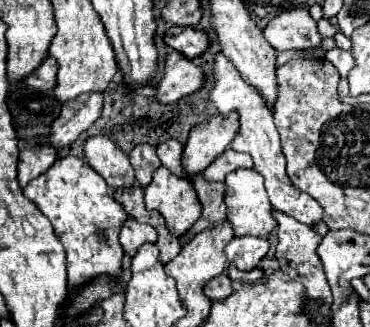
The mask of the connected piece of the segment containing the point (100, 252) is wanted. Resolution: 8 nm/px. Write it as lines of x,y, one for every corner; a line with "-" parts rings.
64,156
54,162
48,172
34,178
24,196
30,198
44,216
50,218
54,234
62,242
68,256
68,288
70,296
78,294
90,278
98,274
120,274
120,260
124,250
118,242
118,232
128,218
126,210
108,196
108,184
82,158

